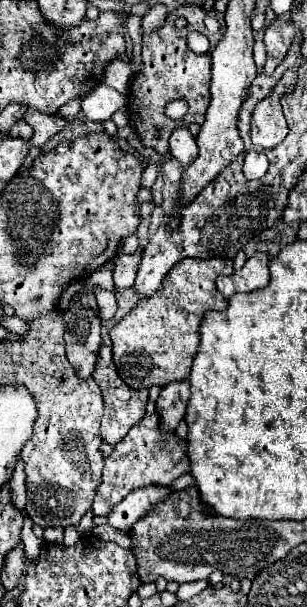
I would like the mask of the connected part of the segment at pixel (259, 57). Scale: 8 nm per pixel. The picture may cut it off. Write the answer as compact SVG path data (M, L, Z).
M256 32L256 44L254 44L254 62L256 62L258 70L262 70L262 66L264 66L264 62L266 62L266 50L264 50L264 42L262 42L262 38L258 36L258 32Z

